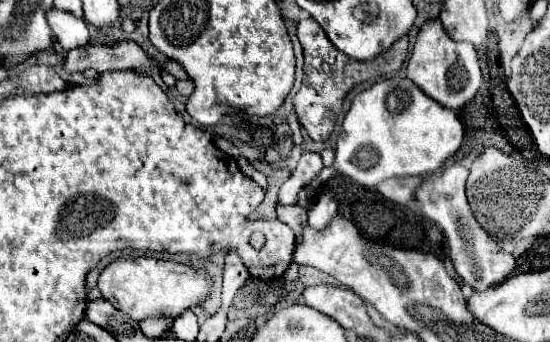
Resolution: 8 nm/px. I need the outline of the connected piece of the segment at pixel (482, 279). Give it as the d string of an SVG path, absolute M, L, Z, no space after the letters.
M428 174L428 176L424 176L422 184L416 188L414 200L420 204L422 214L426 218L438 222L444 236L448 238L450 258L452 258L452 264L454 264L454 270L458 272L458 276L464 282L468 282L474 290L482 292L490 286L496 286L496 284L508 280L508 276L516 268L516 258L512 254L502 252L502 248L498 246L498 240L476 222L474 214L470 212L466 194L464 194L464 184L466 182L432 180L432 174Z

